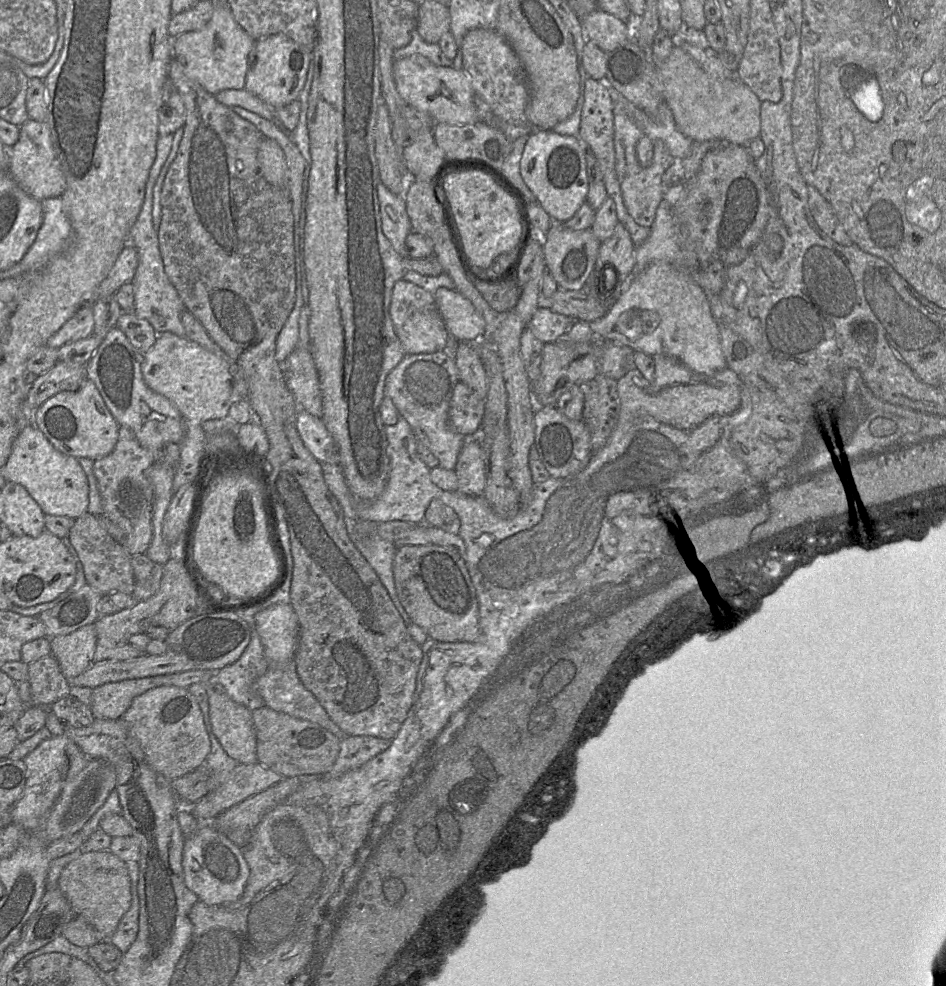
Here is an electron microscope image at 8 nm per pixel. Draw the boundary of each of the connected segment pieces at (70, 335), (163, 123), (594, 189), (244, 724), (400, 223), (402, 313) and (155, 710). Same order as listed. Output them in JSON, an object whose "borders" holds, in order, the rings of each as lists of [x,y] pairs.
{"borders":[[[[84,304],[48,339],[46,345],[58,349],[67,343],[88,337],[93,333],[93,329],[93,305]]],[[[168,79],[162,91],[162,101],[159,109],[159,136],[174,134],[177,130],[183,128],[186,118],[185,106],[183,100]]],[[[586,78],[584,84],[584,102],[581,112],[580,131],[578,138],[586,145],[585,160],[588,179],[588,192],[586,200],[590,207],[596,212],[606,197],[613,200],[615,204],[618,223],[627,230],[635,246],[644,242],[650,233],[650,228],[638,227],[635,221],[627,213],[618,183],[615,170],[615,152],[613,143],[613,105],[609,94],[609,87],[603,81]]],[[[208,685],[208,695],[212,731],[224,751],[240,764],[257,763],[256,732],[251,711],[243,704],[231,699],[227,693],[215,691],[213,685]]],[[[384,184],[377,187],[381,228],[395,252],[408,258],[406,238],[412,232],[404,196],[393,194]]],[[[403,279],[399,280],[392,290],[389,314],[406,355],[442,352],[447,345],[449,333],[433,295],[425,289]]],[[[161,685],[137,696],[120,717],[137,739],[146,763],[169,781],[203,768],[211,744],[201,709],[187,688]]]]}

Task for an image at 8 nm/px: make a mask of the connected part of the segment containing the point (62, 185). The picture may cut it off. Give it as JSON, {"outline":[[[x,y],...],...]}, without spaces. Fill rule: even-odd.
{"outline":[[[28,119],[20,126],[20,137],[9,150],[9,173],[30,196],[42,200],[62,195],[66,189],[66,180],[46,121],[39,122]]]}

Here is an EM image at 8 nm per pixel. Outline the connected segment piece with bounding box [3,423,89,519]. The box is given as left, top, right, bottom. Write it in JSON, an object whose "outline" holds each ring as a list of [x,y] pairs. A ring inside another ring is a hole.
{"outline":[[[33,423],[26,426],[14,440],[3,476],[7,482],[24,486],[46,515],[76,519],[87,512],[88,479],[78,459],[57,450]]]}

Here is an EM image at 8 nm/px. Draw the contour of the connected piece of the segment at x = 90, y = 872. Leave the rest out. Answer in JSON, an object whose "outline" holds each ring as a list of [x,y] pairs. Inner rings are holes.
{"outline":[[[109,850],[88,852],[70,862],[58,879],[58,888],[71,905],[76,917],[89,922],[109,941],[132,900],[131,882],[126,863]]]}

